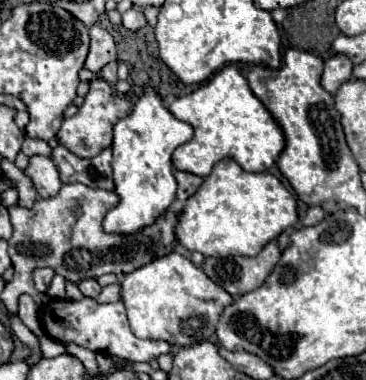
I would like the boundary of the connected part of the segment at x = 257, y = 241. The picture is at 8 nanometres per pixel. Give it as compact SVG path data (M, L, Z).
M220 160L204 178L196 194L192 194L176 224L176 240L188 252L202 252L204 256L256 256L280 232L290 230L298 220L296 198L286 186L264 172L244 172L234 160Z

